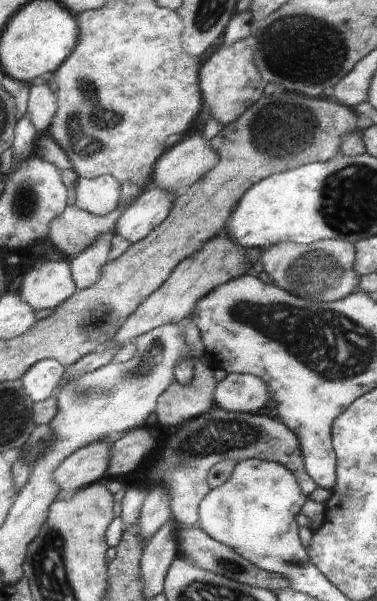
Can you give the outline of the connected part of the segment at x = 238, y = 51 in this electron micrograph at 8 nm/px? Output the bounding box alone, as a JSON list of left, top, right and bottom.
[200,38,266,126]

